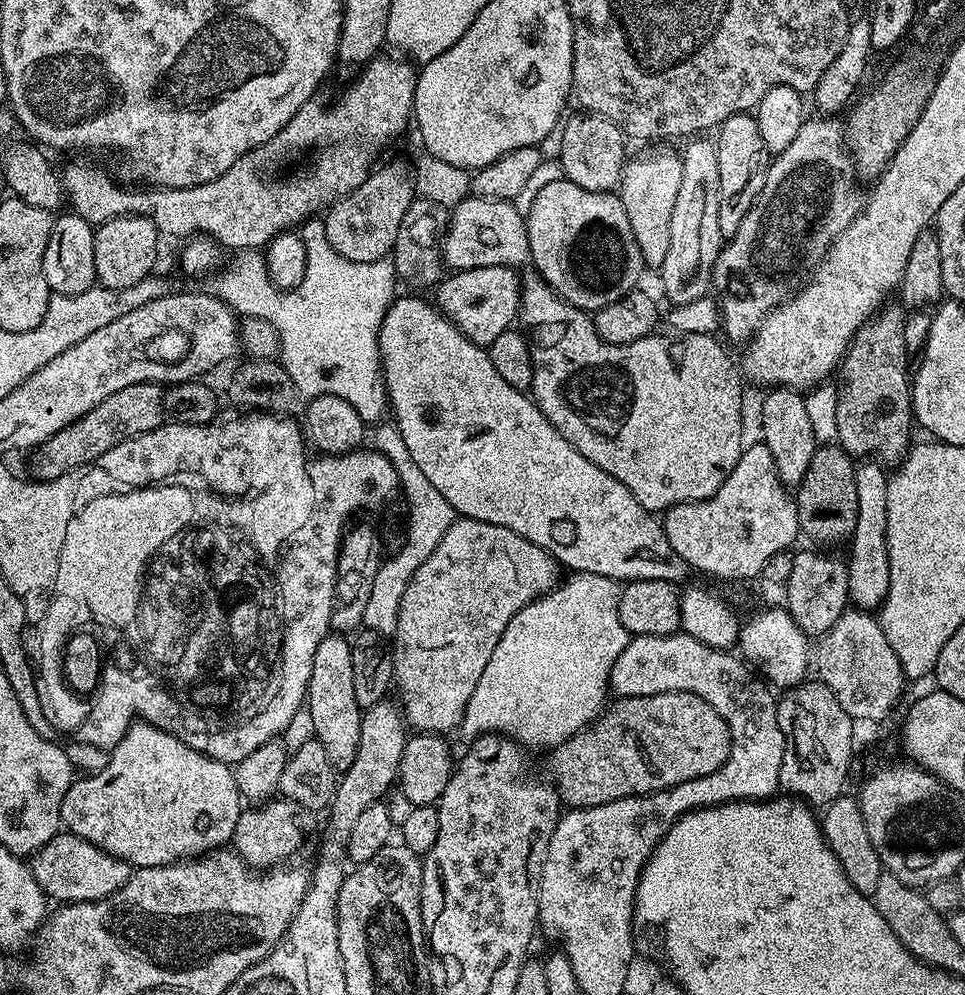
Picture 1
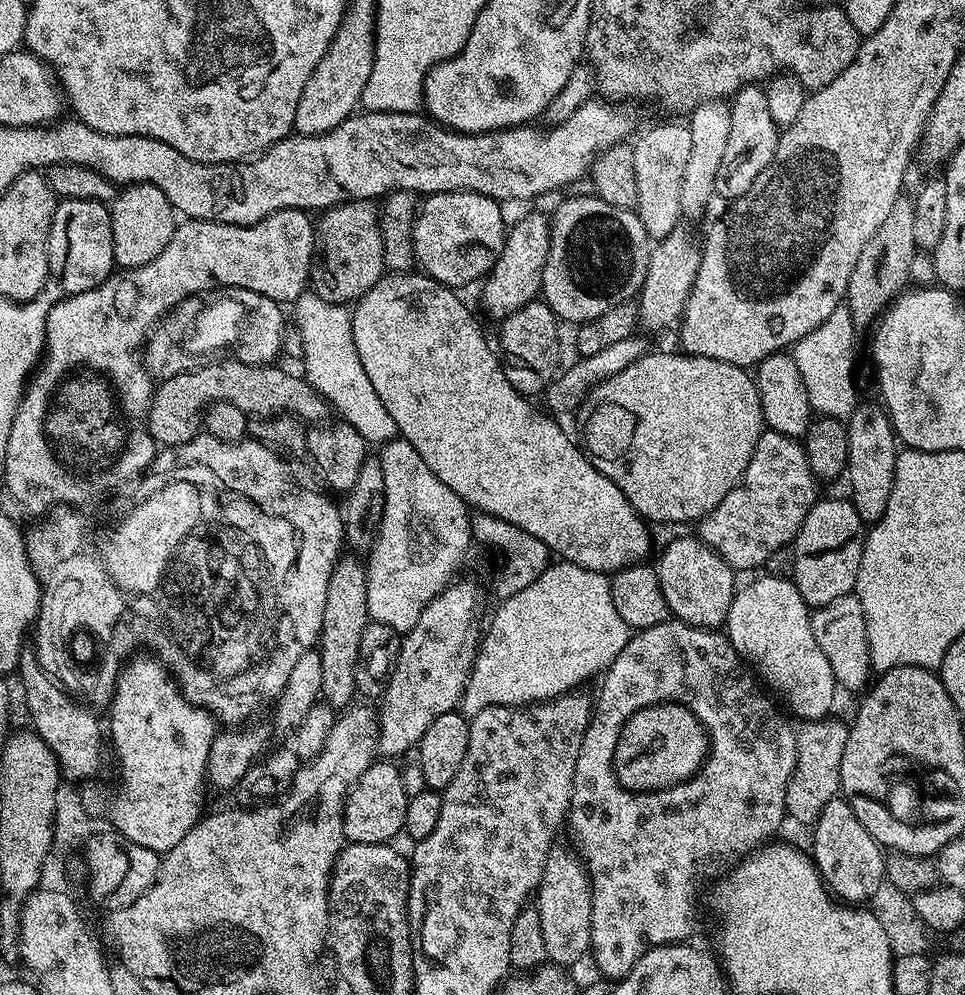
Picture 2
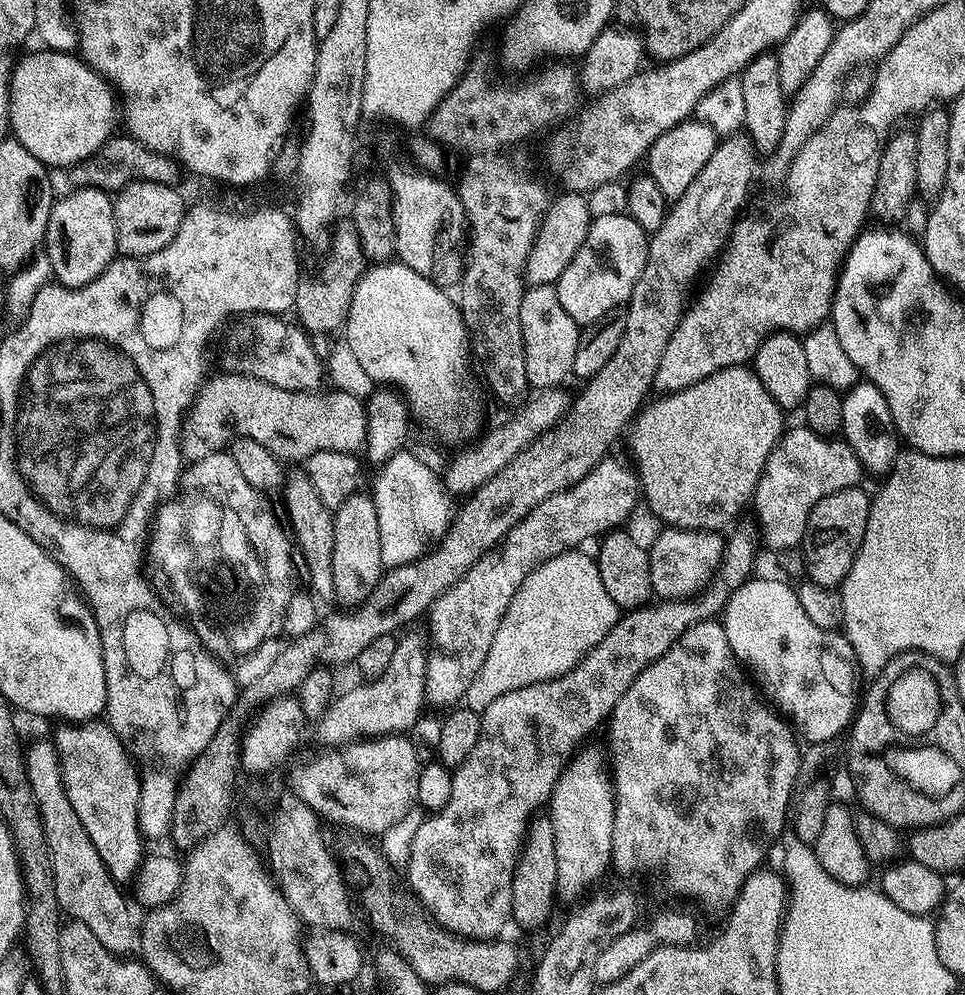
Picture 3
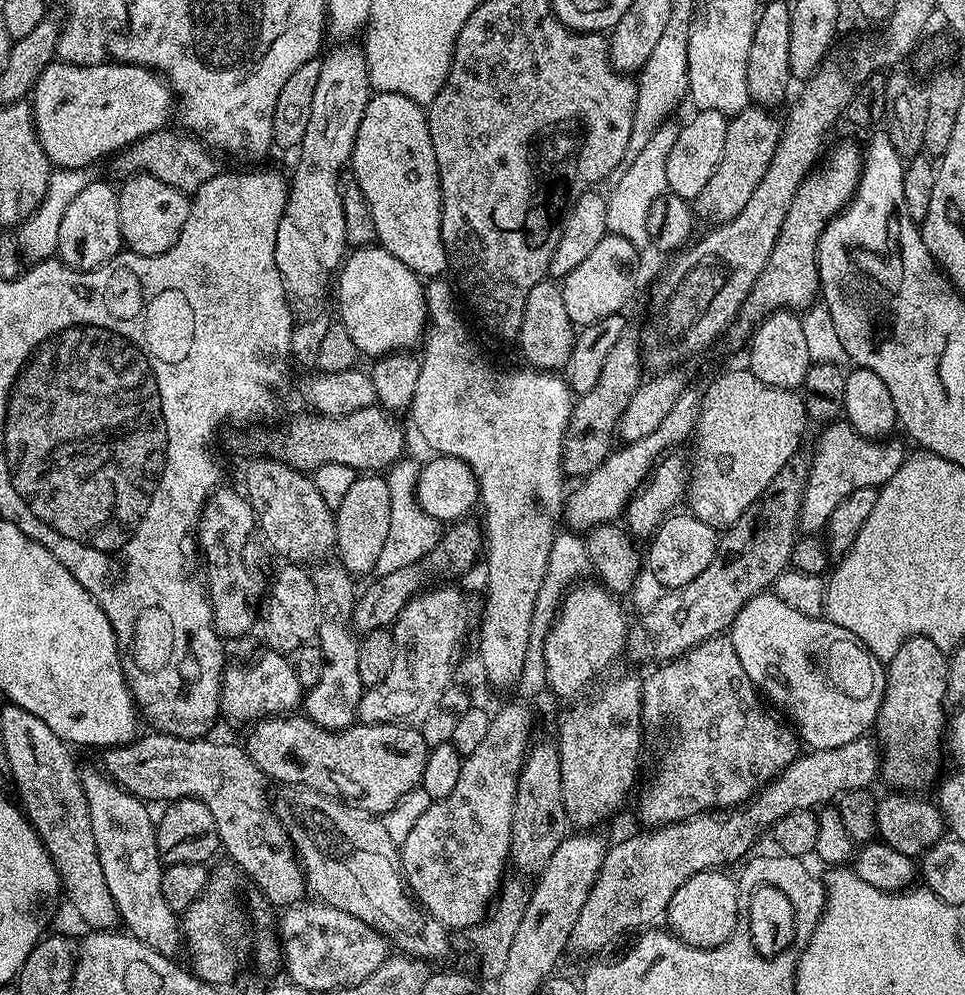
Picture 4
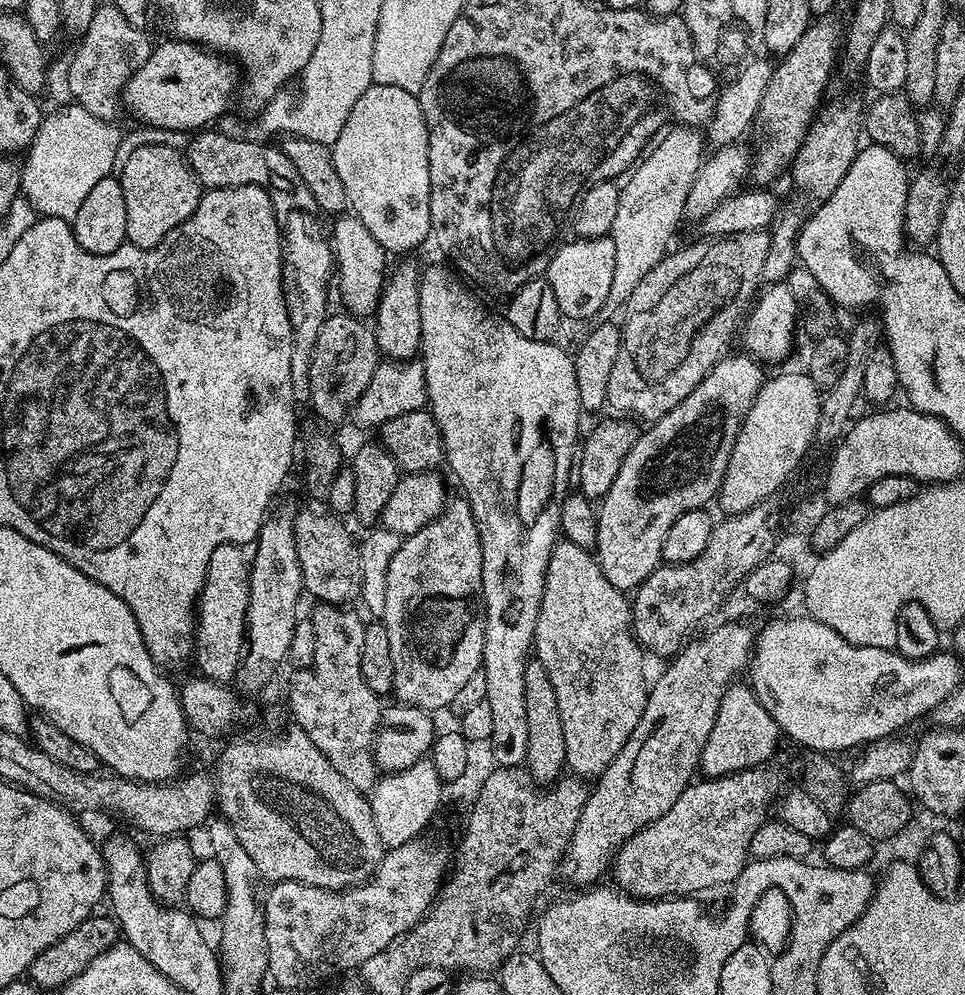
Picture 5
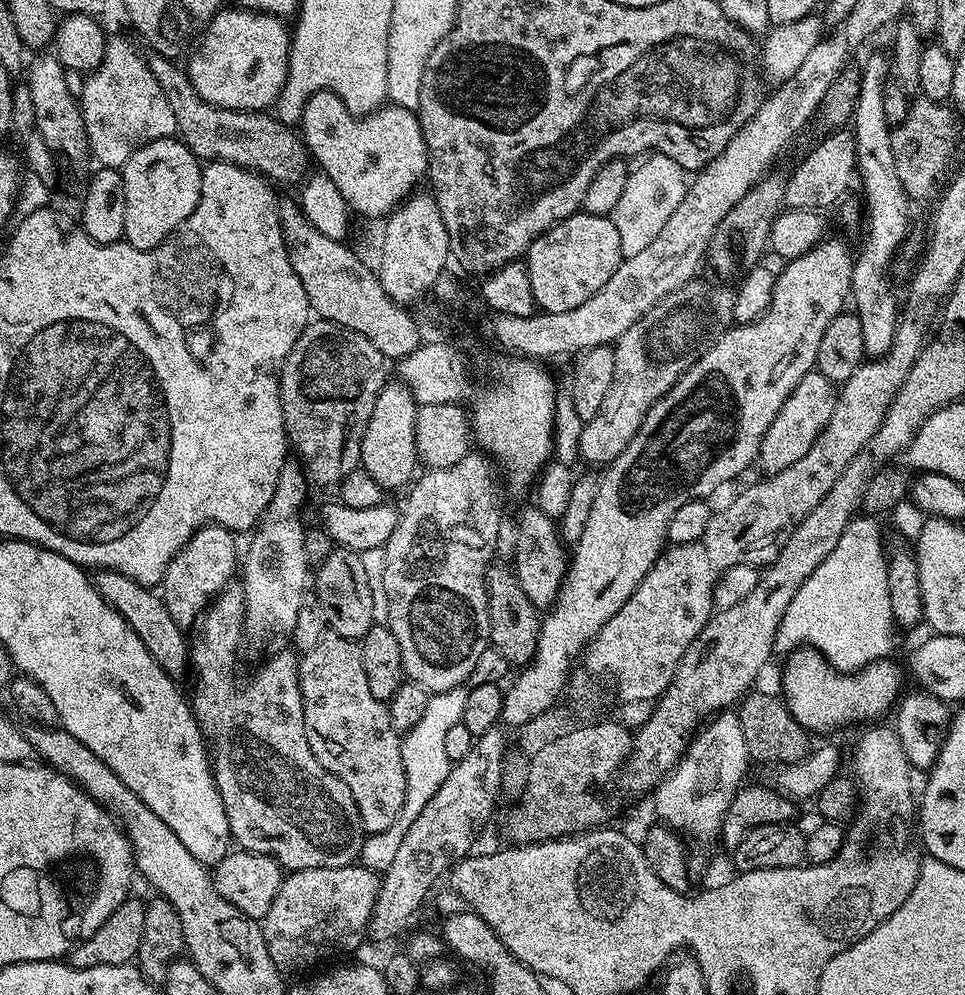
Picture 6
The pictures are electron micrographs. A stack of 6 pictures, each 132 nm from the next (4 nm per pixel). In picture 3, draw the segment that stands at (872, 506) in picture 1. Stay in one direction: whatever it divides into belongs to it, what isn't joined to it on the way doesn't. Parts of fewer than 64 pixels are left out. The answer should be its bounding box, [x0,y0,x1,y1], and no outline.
[842,382,902,478]

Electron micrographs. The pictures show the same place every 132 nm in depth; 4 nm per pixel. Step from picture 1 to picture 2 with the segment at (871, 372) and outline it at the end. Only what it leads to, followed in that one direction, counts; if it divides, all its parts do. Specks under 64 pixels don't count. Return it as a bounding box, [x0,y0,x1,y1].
[846,198,918,330]

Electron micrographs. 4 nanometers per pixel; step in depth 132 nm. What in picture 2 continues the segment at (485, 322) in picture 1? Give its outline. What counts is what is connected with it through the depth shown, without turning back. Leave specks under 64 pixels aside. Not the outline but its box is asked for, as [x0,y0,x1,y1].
[480,212,552,322]

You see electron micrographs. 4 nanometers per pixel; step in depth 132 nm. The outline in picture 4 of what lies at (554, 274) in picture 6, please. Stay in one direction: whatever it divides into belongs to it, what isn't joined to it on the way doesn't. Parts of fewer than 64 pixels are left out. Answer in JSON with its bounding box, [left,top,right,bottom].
[560,235,637,325]

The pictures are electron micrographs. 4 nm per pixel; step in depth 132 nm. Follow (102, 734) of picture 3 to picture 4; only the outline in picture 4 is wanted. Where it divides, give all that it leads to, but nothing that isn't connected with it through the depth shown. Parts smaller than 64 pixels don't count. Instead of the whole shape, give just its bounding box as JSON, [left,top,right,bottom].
[83,771,182,958]

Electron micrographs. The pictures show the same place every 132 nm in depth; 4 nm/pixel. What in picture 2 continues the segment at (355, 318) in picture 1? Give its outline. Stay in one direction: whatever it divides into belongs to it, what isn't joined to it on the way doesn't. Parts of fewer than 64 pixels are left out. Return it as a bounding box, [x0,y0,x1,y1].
[294,294,397,446]

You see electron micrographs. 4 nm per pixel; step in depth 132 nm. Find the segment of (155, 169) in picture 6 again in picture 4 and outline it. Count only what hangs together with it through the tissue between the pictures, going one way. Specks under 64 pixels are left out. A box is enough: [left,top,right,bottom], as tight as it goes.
[118,174,192,256]

